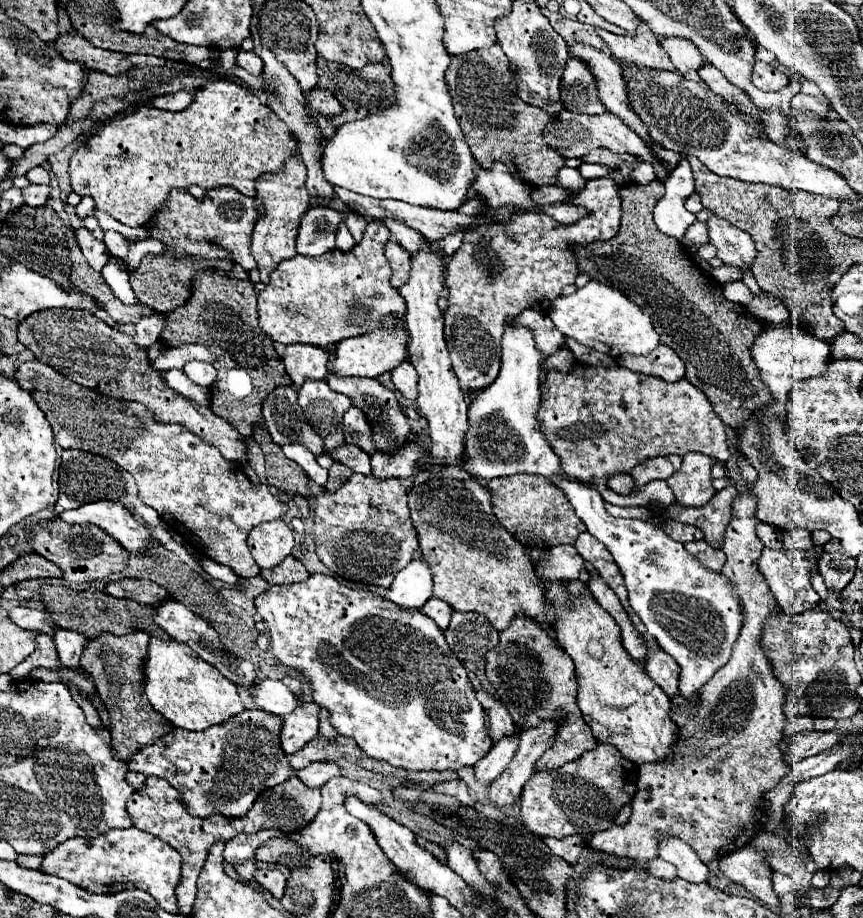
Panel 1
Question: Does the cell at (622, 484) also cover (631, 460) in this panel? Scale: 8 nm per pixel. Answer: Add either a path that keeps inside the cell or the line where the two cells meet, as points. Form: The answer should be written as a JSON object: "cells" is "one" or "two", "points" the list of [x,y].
{"cells":"two","points":[[606,487],[605,482],[608,480],[608,477],[611,477],[612,475],[618,473],[631,474]]}

